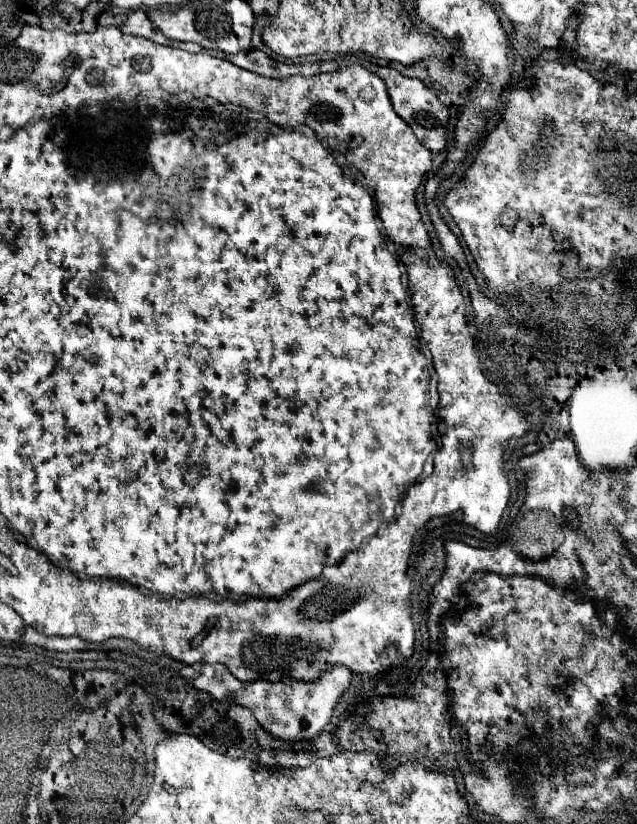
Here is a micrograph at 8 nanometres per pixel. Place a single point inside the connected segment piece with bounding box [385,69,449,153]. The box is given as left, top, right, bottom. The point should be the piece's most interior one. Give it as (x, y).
(417, 105)

